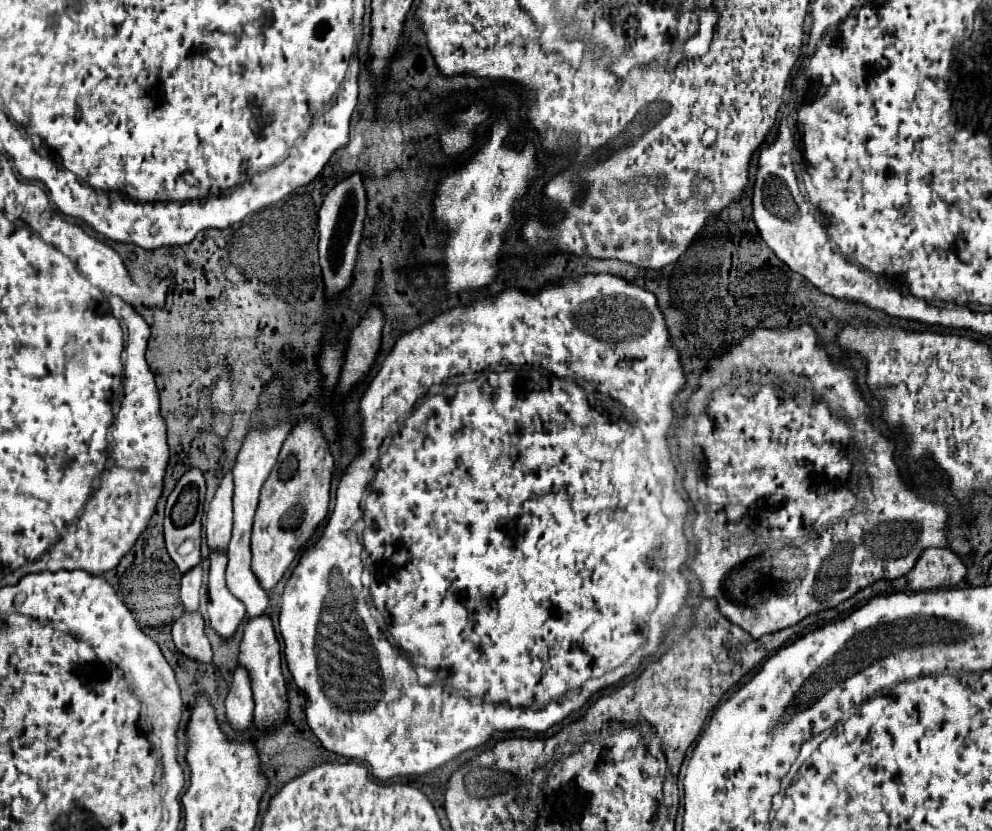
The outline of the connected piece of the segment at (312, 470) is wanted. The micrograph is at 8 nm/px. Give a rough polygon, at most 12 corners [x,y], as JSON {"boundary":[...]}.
{"boundary":[[301,423],[261,489],[251,569],[273,589],[329,507],[333,457]]}

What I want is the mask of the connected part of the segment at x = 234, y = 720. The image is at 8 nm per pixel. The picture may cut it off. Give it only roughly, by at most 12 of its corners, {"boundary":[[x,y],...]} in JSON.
{"boundary":[[237,667],[225,715],[235,731],[253,719],[253,693],[245,669]]}

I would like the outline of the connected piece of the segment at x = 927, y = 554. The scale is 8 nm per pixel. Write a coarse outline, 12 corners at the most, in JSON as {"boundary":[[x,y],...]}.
{"boundary":[[949,549],[923,551],[905,575],[913,591],[955,587],[967,565]]}

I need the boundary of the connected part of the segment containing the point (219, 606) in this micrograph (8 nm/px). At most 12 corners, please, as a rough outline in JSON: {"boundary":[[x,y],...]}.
{"boundary":[[215,551],[209,569],[209,625],[231,639],[245,607],[225,585],[227,555]]}

